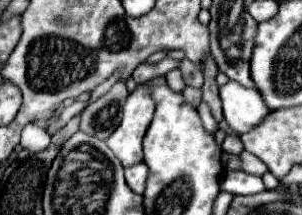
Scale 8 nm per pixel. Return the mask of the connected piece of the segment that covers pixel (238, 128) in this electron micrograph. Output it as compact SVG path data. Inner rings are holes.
M235 81L221 85L219 95L223 101L223 115L227 125L239 135L259 125L259 121L263 121L263 115L269 113L267 105L255 89L241 87Z

